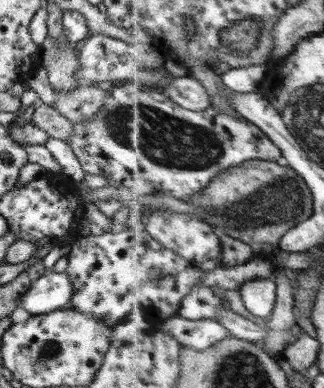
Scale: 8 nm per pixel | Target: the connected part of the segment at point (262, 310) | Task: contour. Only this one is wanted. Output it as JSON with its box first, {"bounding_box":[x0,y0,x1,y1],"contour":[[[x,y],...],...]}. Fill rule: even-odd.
{"bounding_box":[240,278,278,318],"contour":[[[255,278],[240,288],[246,309],[259,318],[270,318],[277,302],[278,286],[275,278]]]}

